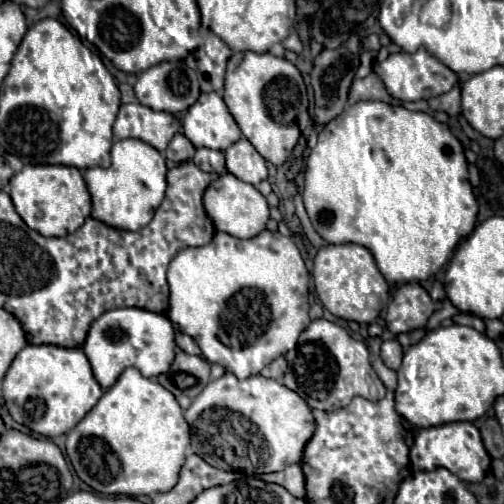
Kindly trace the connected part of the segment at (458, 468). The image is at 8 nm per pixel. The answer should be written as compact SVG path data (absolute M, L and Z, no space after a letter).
M467 421L421 429L411 451L409 451L409 457L411 457L413 467L419 471L431 471L437 467L445 467L465 483L481 481L485 477L485 471L489 469L489 463L491 463L491 457L487 455L485 447L483 447L477 427Z

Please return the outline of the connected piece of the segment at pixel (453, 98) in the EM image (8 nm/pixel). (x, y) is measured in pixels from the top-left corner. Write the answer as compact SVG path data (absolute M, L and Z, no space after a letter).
M459 87L451 89L449 93L443 93L439 97L429 99L429 109L435 111L445 111L447 115L459 115L461 113L461 97L459 97Z

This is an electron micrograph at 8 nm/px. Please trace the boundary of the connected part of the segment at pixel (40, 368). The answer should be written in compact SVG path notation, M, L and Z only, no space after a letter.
M27 345L13 359L3 381L3 397L11 417L45 437L57 437L71 431L83 419L83 415L91 411L101 395L103 389L93 377L89 359L83 349Z

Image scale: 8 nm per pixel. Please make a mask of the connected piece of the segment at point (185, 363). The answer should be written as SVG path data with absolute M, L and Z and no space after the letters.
M177 349L167 379L177 385L183 385L183 393L189 399L195 399L209 383L209 363L199 355L187 355L185 351Z

